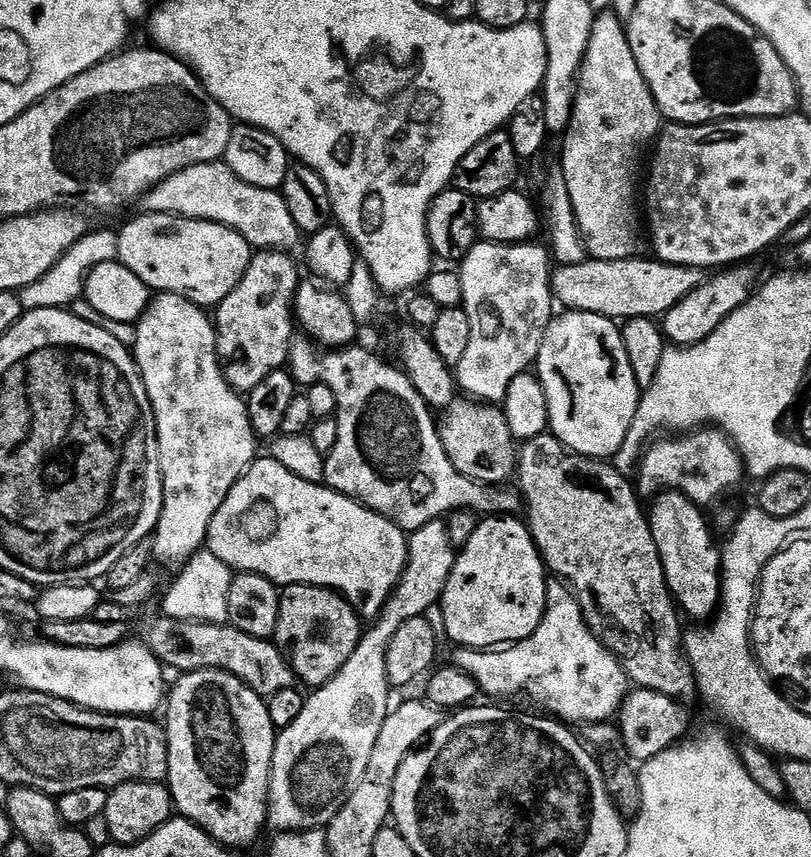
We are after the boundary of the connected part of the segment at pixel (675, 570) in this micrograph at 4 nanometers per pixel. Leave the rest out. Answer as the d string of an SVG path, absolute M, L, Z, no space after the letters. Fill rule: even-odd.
M665 490L651 504L652 509L649 507L646 515L652 528L652 537L658 546L668 591L671 592L677 609L685 617L688 615L692 620L700 620L696 622L707 621L719 609L722 591L722 552L718 544L716 548L712 541L713 529L710 524L708 529L708 524L700 513L703 511L680 492Z

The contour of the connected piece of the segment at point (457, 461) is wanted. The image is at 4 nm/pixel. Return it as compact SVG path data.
M456 398L452 404L443 409L438 416L440 441L450 458L450 462L466 478L477 481L485 486L504 486L513 479L514 469L518 464L518 452L514 447L514 437L510 430L503 411L488 402L473 402L468 398Z

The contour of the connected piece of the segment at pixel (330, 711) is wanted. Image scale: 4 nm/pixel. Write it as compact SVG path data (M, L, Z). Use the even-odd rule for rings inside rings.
M443 519L431 520L426 526L408 536L408 561L400 581L392 591L392 597L384 604L384 609L376 617L372 628L363 633L360 644L350 654L346 666L338 670L338 674L330 682L319 685L313 696L309 695L302 706L302 714L290 722L277 735L272 759L272 773L268 783L268 818L267 823L277 829L277 833L308 832L312 828L327 829L329 822L342 810L342 806L350 798L354 789L362 781L369 763L370 752L377 741L382 724L387 718L388 692L390 685L386 679L386 650L390 638L398 634L398 630L406 622L428 614L432 607L441 603L446 582L452 573L452 567L458 555L457 549L452 547L447 523Z

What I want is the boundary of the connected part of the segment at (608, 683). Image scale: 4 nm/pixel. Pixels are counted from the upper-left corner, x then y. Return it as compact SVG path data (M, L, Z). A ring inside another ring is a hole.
M564 582L549 583L548 605L542 622L538 630L534 630L534 634L530 634L525 640L519 640L517 644L509 644L499 650L460 648L457 653L455 667L470 674L470 678L474 678L485 697L516 696L519 692L525 692L534 703L545 708L543 711L549 717L569 726L587 726L611 721L619 713L624 697L630 691L630 681L620 661L588 627L584 620L584 611L580 609L580 601L576 599L571 587Z

